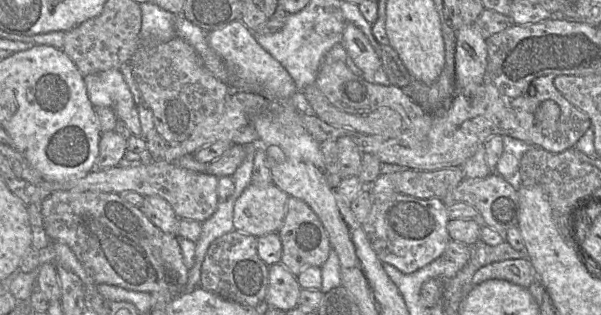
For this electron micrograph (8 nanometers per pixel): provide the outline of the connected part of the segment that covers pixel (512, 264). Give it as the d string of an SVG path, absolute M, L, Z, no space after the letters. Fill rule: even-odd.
M509 259L494 262L478 269L472 277L472 285L476 286L487 280L505 280L528 288L539 280L539 276L530 260Z

